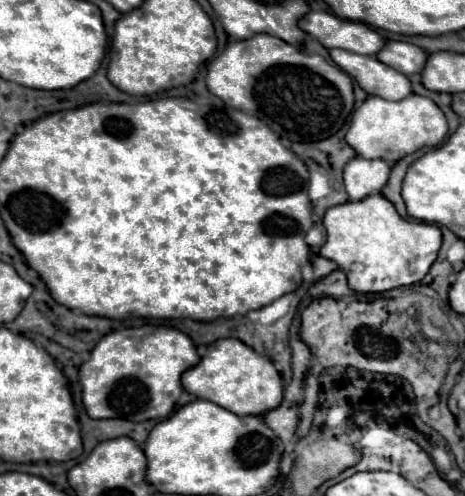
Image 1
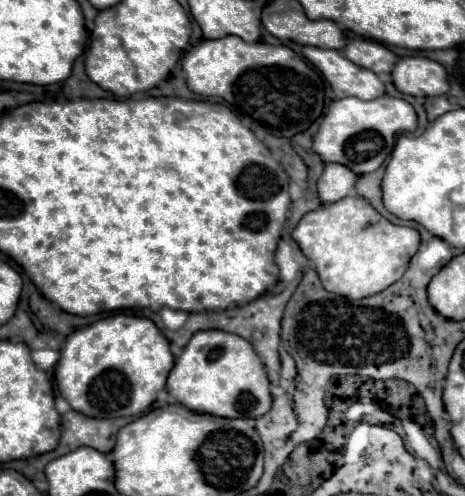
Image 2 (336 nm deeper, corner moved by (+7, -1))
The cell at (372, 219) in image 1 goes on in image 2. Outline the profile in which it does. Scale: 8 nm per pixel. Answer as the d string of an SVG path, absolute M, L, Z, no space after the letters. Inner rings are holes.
M348 196L340 202L322 204L318 210L308 212L292 232L292 238L298 242L302 254L314 262L322 286L328 292L346 296L350 300L362 300L372 294L386 290L390 284L398 282L404 276L404 268L410 264L410 258L418 252L420 234L416 228L410 226L396 226L390 224L382 214L378 214L372 204L362 196Z

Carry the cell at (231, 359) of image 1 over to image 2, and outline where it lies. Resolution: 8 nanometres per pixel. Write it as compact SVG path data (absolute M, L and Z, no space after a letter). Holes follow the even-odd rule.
M224 330L196 332L172 368L166 390L186 408L224 418L260 418L272 408L266 368L244 338Z

